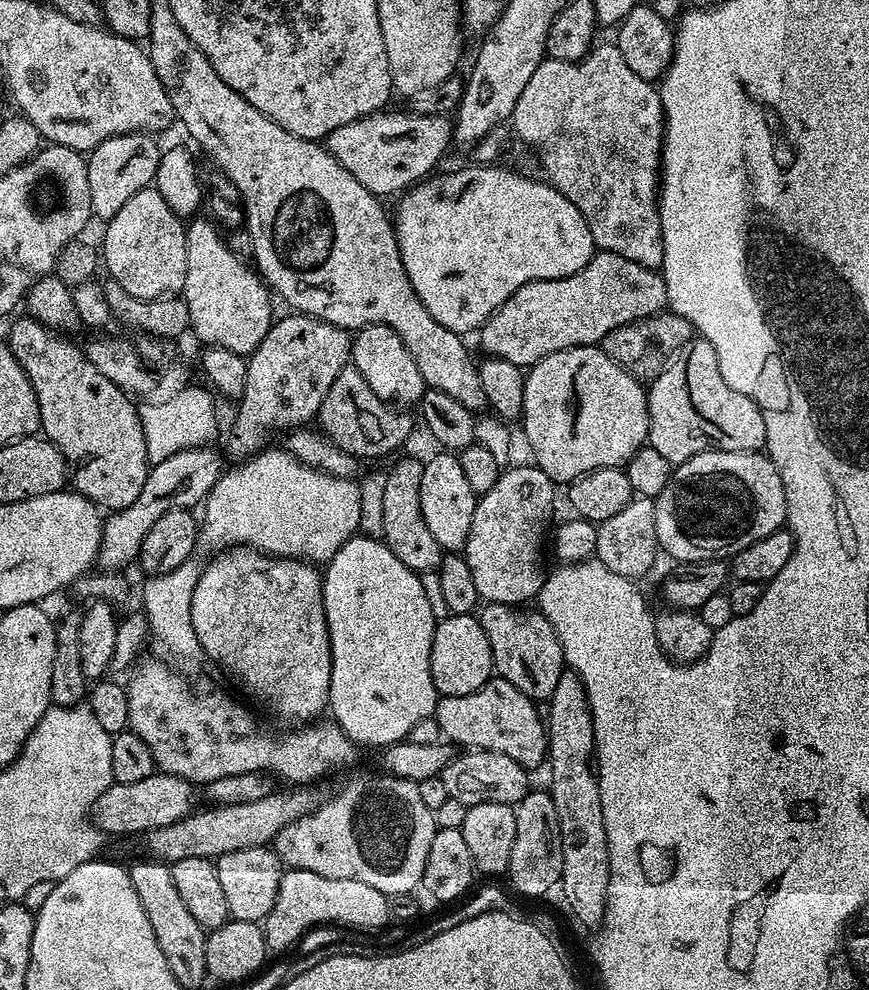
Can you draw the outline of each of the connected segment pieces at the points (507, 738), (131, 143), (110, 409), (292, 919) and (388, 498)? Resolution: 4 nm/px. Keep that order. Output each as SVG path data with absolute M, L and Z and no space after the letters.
M493 678L487 680L481 688L478 690L474 690L474 694L462 694L461 696L440 696L436 701L436 710L434 713L434 718L438 722L438 726L440 727L441 737L445 741L451 742L453 745L459 746L461 744L461 749L464 750L483 750L485 752L497 752L498 754L506 754L506 758L514 758L520 763L524 768L529 770L535 770L536 767L543 765L545 763L547 754L548 754L548 734L546 731L545 721L542 719L542 712L540 712L537 705L528 697L526 694L522 694L522 690L518 690L513 686L510 682L506 682L505 680L499 678Z
M131 132L125 136L115 136L104 140L87 153L88 182L90 184L90 206L93 217L106 222L126 206L126 201L134 198L138 190L149 187L156 179L161 145L155 144L151 135L143 132Z
M25 319L13 322L6 339L38 398L43 435L60 449L68 463L71 487L101 510L130 506L142 494L150 467L139 407L94 368L80 344L63 340L63 335L36 319Z
M288 868L281 875L278 886L278 898L274 898L274 906L270 914L262 922L266 946L269 953L284 952L291 944L296 944L311 928L319 924L337 924L340 928L361 928L364 932L376 932L379 928L387 929L390 924L390 900L374 886L366 886L366 882L354 882L350 878L322 878L322 874L314 874L310 870Z
M400 460L387 469L386 490L382 493L382 530L386 547L414 573L435 572L440 567L442 549L438 538L430 534L426 518L422 518L422 470L423 463L416 460Z

